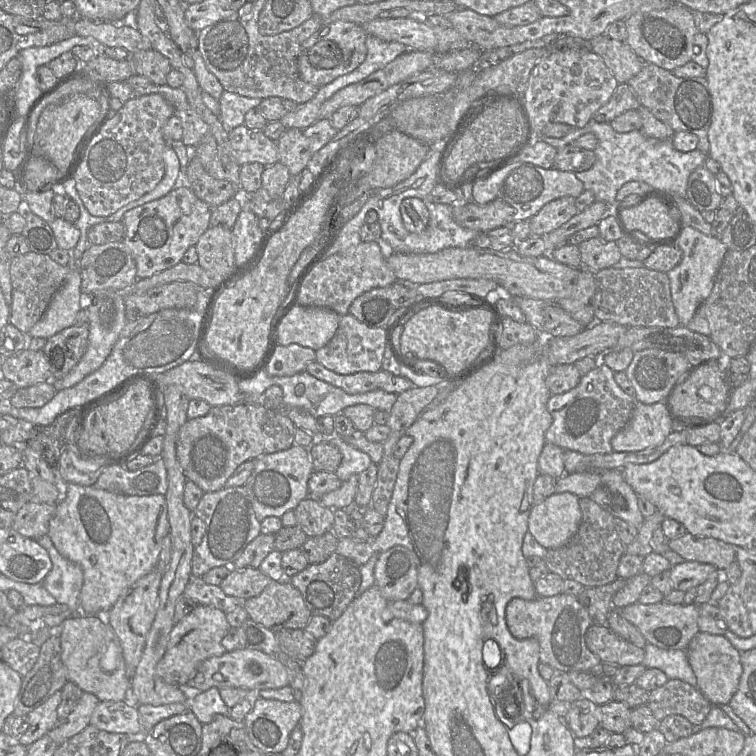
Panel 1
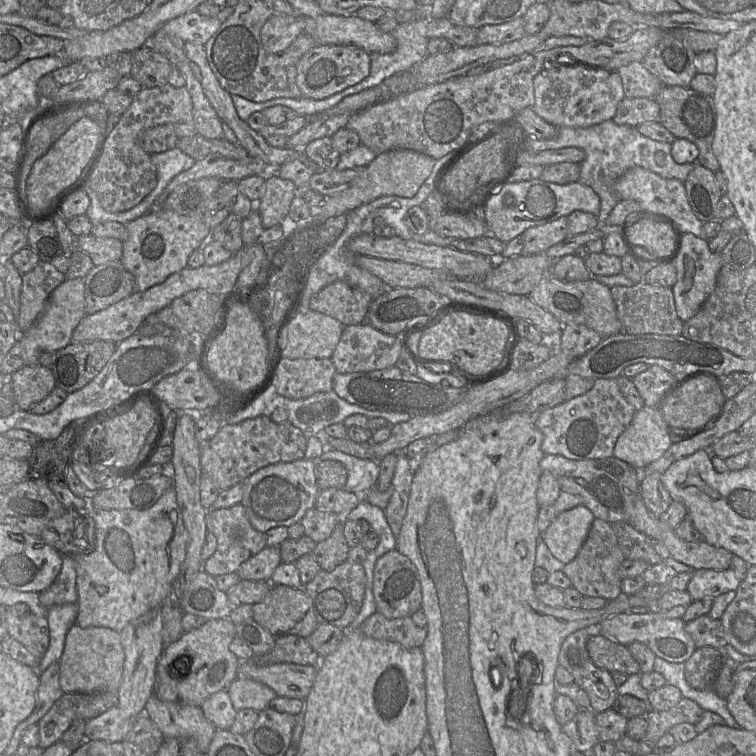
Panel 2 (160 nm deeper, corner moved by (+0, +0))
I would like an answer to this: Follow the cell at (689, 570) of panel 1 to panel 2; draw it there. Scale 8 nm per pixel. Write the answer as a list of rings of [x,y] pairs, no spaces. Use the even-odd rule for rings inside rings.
[[[697,569],[692,570],[692,577],[687,587],[687,592],[693,601],[702,600],[707,597],[716,598],[719,595],[736,591],[741,583],[734,571]]]

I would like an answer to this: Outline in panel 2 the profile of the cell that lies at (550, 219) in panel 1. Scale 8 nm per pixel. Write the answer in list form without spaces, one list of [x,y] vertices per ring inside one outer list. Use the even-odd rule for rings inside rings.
[[[567,217],[530,227],[521,237],[524,242],[524,254],[537,255],[560,243],[567,237]]]

